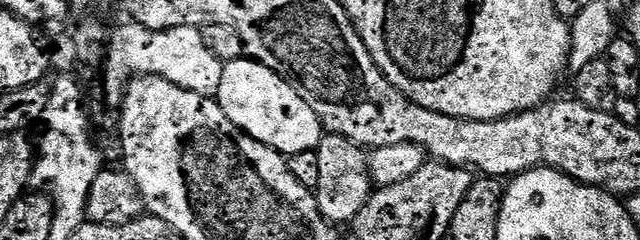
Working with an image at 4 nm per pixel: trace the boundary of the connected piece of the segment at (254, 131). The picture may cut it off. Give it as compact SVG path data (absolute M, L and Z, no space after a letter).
M245 57L224 64L218 102L226 117L230 117L230 121L239 131L246 132L252 139L257 139L259 143L281 156L289 157L303 151L315 152L319 148L322 124L314 109L282 76L274 73L266 65L256 62L255 59Z

